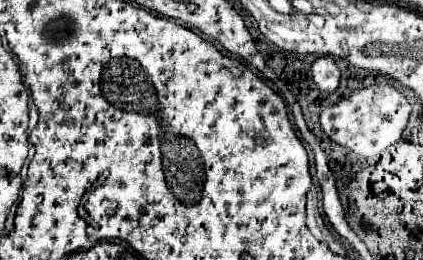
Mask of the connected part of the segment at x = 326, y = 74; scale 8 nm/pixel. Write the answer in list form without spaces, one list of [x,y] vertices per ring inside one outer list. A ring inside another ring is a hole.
[[[320,56],[312,64],[312,76],[322,92],[332,92],[340,84],[340,68],[332,56]]]

